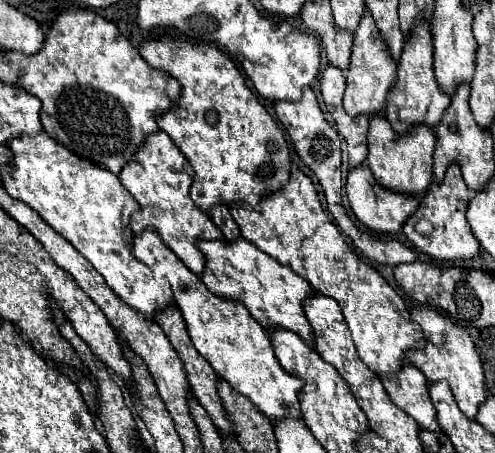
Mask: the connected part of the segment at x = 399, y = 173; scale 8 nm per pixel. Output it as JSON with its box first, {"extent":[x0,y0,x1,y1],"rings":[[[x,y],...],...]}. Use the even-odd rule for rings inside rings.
{"extent":[368,115,436,195],"rings":[[[376,115],[370,121],[368,133],[368,167],[374,179],[390,191],[398,191],[404,195],[424,195],[432,183],[432,155],[434,155],[436,137],[428,127],[422,131],[412,131],[406,137],[394,135],[388,119],[384,115]]]}

